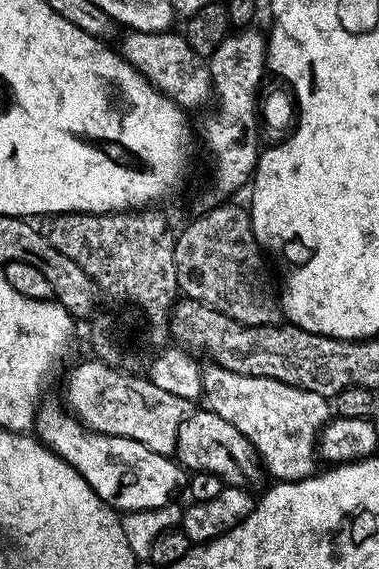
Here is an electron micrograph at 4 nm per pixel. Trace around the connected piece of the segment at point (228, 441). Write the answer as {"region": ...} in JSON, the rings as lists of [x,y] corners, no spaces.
{"region":[[[199,408],[196,414],[195,411],[188,413],[187,419],[179,425],[174,457],[188,471],[213,473],[229,486],[246,487],[251,484],[247,482],[259,482],[265,478],[264,466],[253,444],[249,444],[249,440],[245,440],[229,420],[221,420],[221,416],[206,408]]]}

